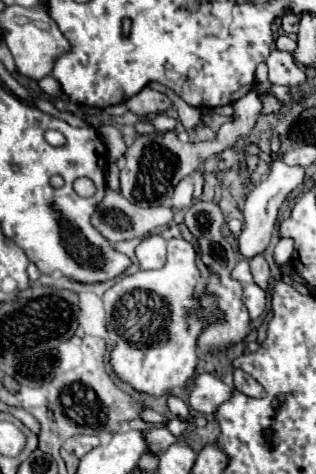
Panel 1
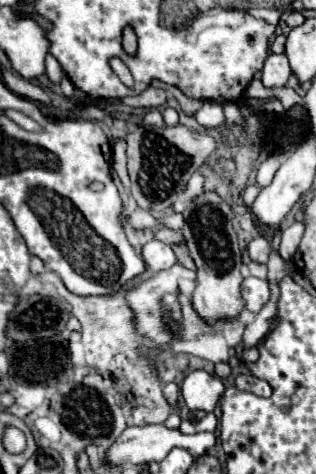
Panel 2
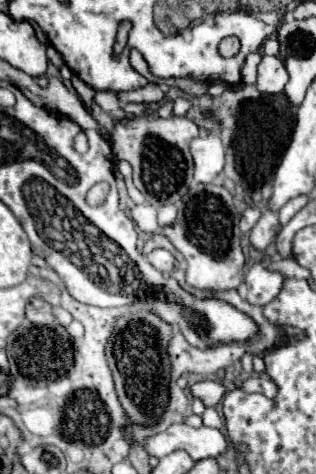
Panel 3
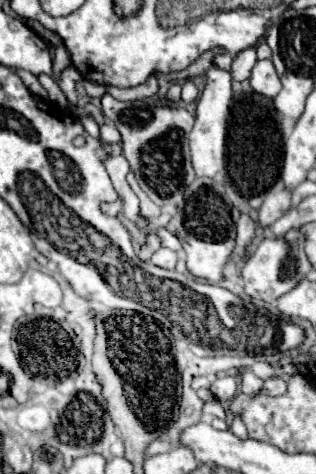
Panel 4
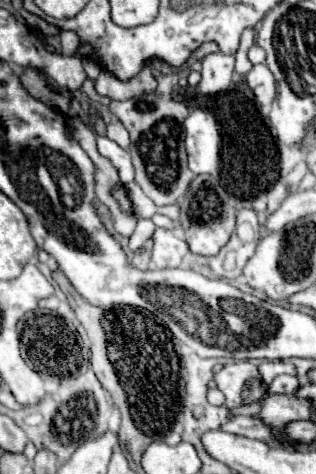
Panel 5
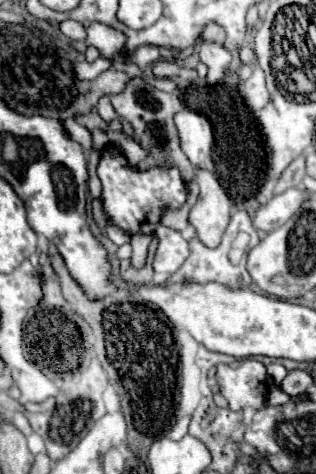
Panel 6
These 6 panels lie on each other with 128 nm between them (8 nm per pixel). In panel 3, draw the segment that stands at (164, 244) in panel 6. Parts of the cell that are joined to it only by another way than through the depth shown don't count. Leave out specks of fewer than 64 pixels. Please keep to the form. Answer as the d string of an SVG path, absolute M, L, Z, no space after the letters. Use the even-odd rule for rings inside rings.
M164 248L152 250L146 258L148 258L148 262L150 262L156 270L160 270L160 272L172 272L172 268L174 268L174 264L176 264L176 258L174 258L168 250L164 250Z

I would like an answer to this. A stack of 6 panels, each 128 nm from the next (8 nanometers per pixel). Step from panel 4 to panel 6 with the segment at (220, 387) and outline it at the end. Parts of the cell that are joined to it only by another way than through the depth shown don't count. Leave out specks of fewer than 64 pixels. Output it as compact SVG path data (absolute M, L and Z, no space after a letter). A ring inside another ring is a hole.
M246 358L232 372L222 372L222 364L218 364L216 374L220 394L228 400L232 410L242 410L246 406L262 408L266 394L266 366L254 358Z

